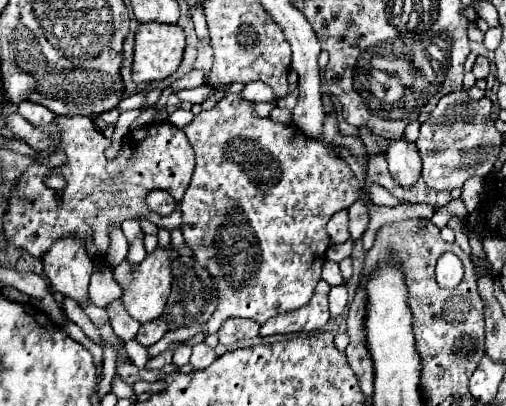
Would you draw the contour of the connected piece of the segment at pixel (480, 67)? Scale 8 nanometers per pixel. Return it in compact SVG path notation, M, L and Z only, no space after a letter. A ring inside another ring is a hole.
M478 56L476 62L474 62L472 72L474 72L476 78L486 78L488 72L490 72L490 62L488 62L488 58L486 58L486 56Z

